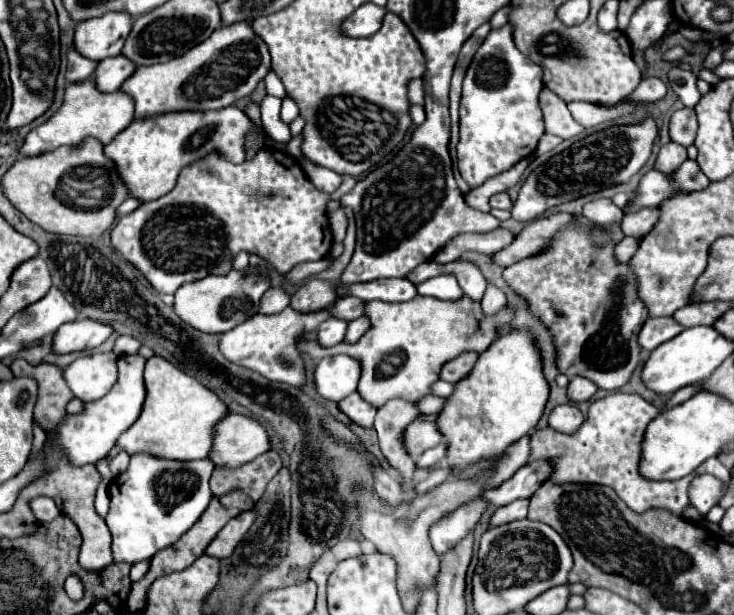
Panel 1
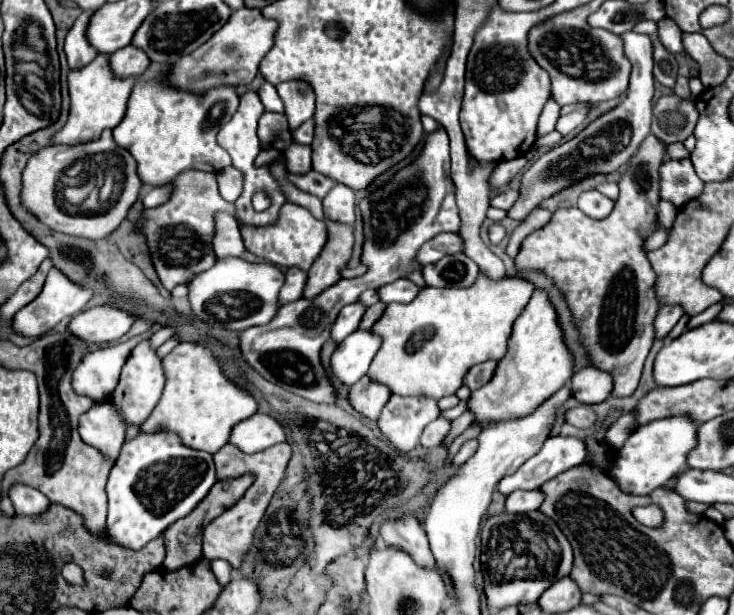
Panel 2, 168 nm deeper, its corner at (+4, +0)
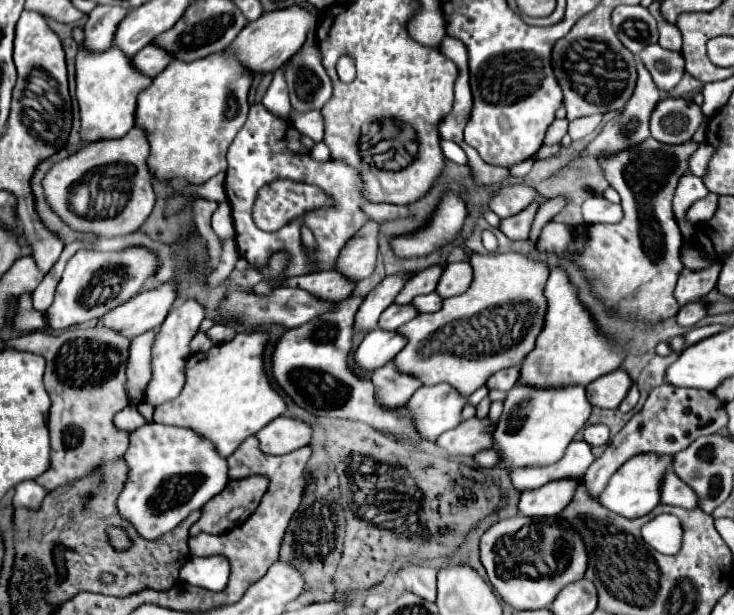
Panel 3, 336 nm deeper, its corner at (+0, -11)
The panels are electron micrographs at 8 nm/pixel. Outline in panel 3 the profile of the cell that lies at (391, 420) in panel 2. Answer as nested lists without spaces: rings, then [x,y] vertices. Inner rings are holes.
[[[438,383],[420,387],[408,401],[408,409],[418,431],[436,441],[444,431],[460,425],[466,403],[466,395],[460,395],[454,387],[448,387],[448,383]]]

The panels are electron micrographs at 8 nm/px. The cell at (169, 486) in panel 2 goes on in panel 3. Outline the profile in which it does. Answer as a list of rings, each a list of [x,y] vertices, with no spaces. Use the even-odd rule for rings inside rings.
[[[162,423],[138,427],[130,435],[130,447],[124,459],[130,473],[118,497],[118,511],[144,539],[156,539],[172,531],[190,511],[202,509],[204,503],[228,485],[228,465],[218,455],[214,443],[184,427]]]

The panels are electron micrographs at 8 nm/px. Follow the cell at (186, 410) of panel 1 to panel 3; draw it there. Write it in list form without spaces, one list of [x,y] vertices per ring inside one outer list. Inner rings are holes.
[[[240,331],[232,341],[214,345],[206,353],[194,353],[186,363],[186,385],[182,393],[156,407],[154,421],[190,427],[210,439],[222,457],[230,457],[240,443],[256,435],[272,419],[286,413],[286,401],[274,391],[264,371],[266,331]]]

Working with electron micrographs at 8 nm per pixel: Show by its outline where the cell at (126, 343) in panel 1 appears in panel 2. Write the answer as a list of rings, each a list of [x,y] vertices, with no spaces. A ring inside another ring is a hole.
[[[162,328],[160,332],[154,332],[154,334],[150,336],[150,346],[152,346],[152,348],[158,348],[158,346],[164,344],[172,334],[174,334],[174,328]]]

